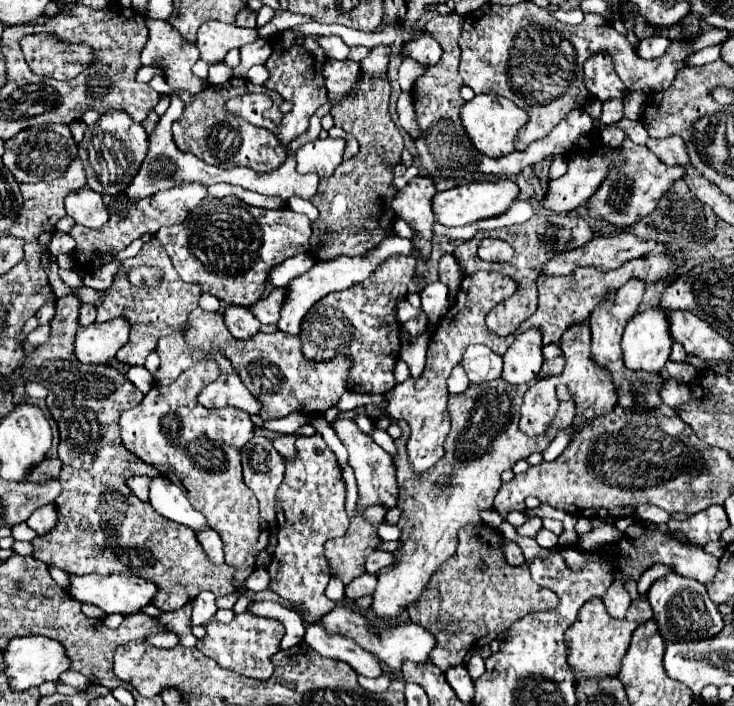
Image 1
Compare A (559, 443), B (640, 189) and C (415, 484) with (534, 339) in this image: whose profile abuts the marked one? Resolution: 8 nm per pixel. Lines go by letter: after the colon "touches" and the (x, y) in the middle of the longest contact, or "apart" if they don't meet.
A: apart
B: apart
C: touches (512, 383)

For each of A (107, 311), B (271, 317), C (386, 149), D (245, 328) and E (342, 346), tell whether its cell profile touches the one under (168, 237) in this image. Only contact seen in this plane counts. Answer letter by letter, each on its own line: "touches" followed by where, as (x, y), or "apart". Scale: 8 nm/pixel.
A: touches (174, 267)
B: touches (255, 300)
C: touches (310, 236)
D: touches (240, 305)
E: apart

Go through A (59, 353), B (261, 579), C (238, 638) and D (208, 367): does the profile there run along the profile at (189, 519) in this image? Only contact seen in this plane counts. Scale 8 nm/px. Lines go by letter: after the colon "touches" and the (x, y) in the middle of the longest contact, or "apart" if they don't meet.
A: touches (169, 518)
B: apart
C: apart
D: touches (187, 498)

